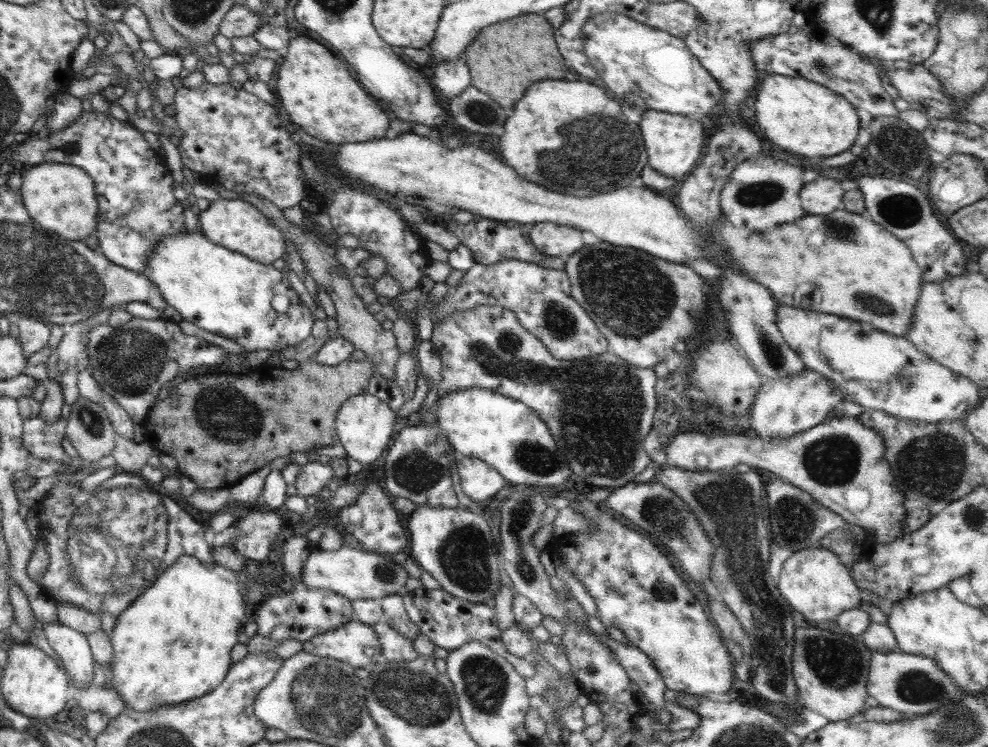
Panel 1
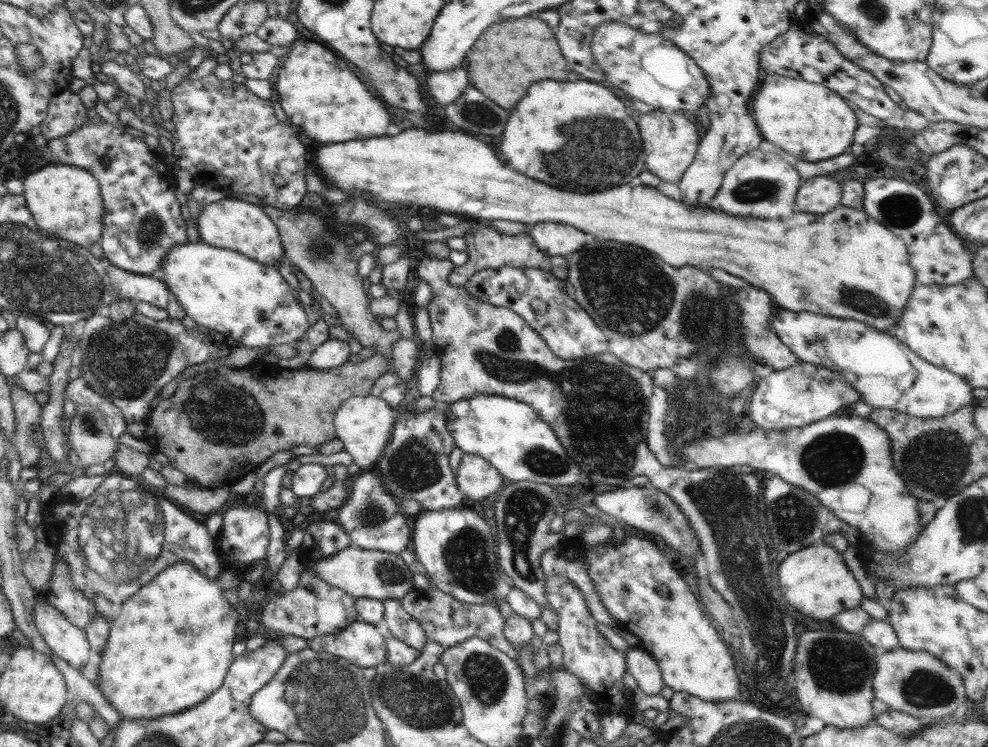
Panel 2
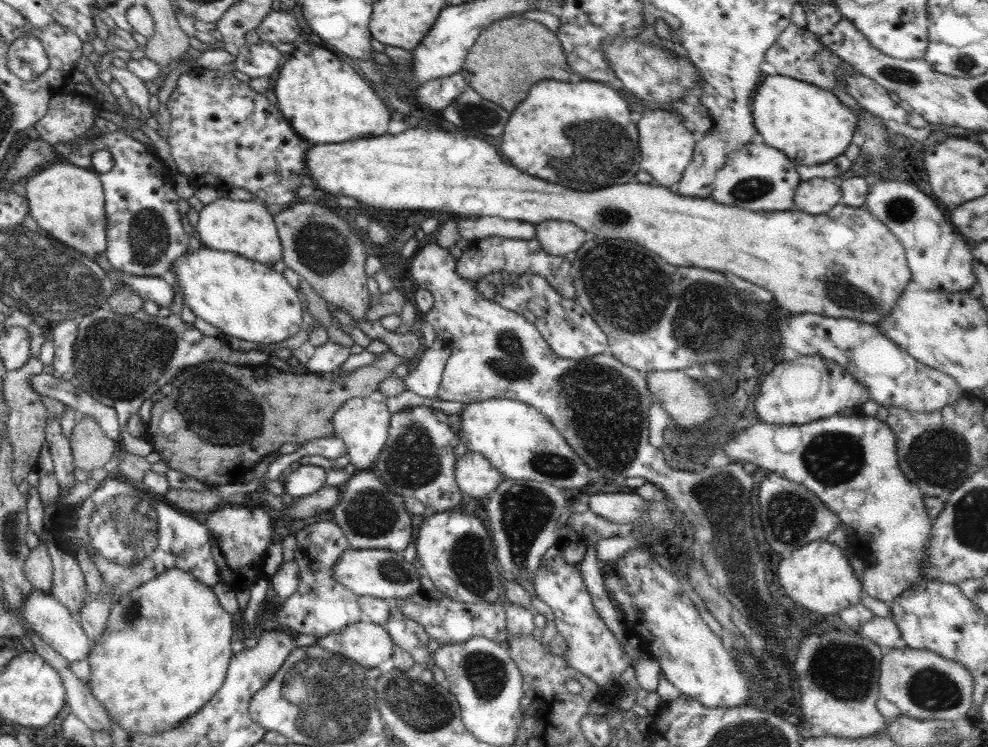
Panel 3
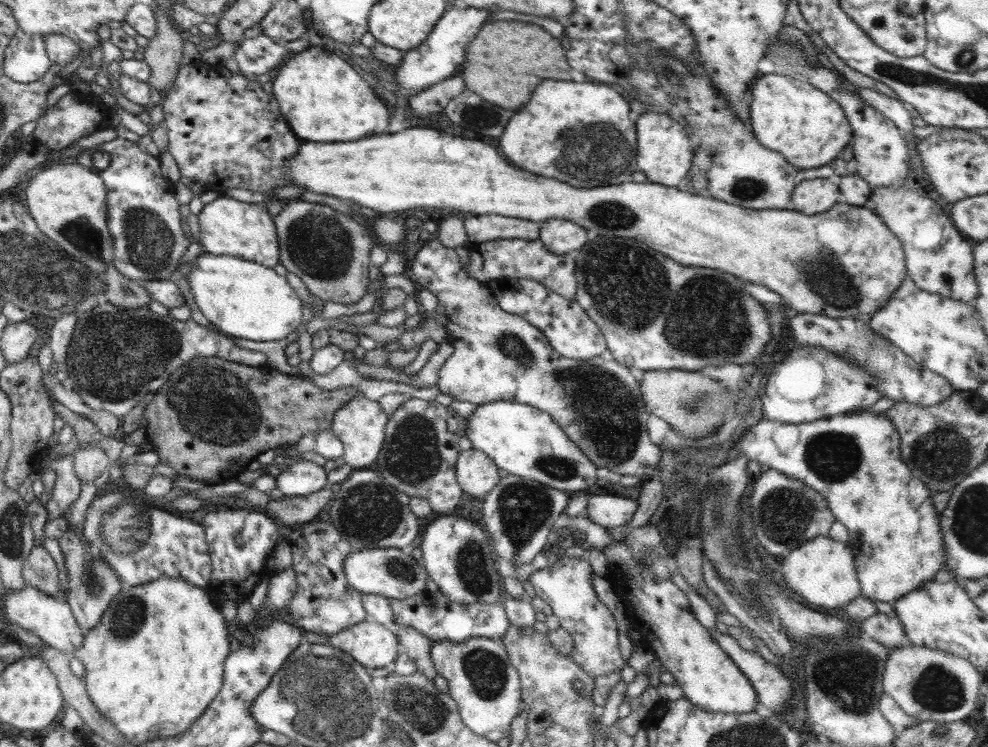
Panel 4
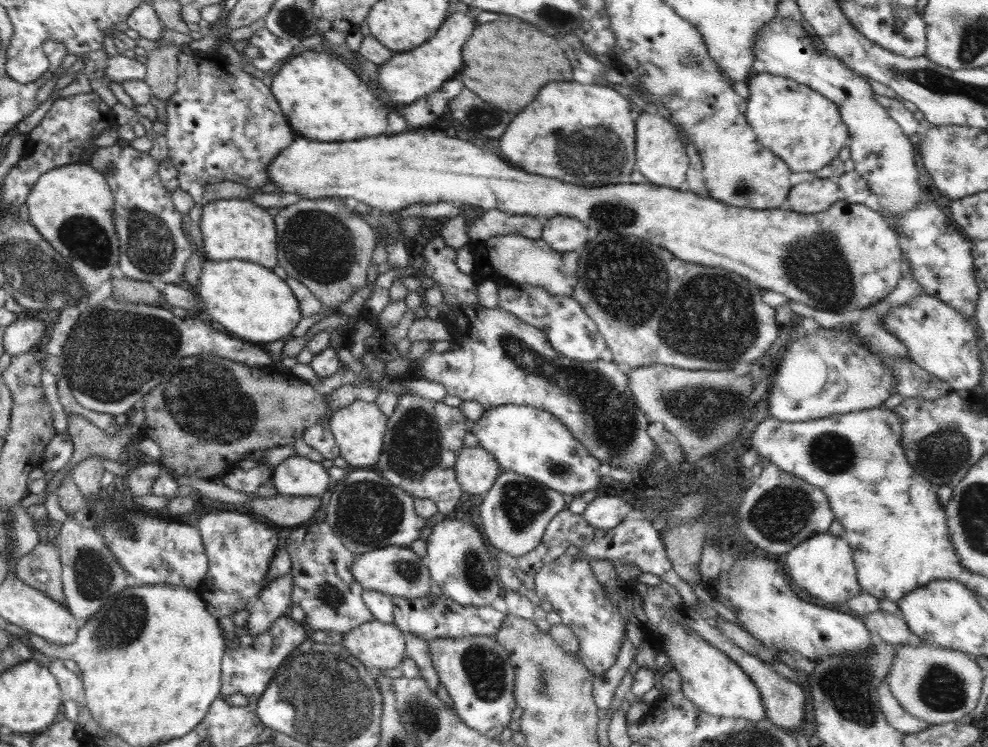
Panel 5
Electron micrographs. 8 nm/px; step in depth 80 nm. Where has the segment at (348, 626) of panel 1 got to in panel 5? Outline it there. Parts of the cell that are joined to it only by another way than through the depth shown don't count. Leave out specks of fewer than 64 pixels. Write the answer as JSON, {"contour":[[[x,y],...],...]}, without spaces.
{"contour":[[[370,621],[343,633],[344,645],[364,666],[373,669],[396,668],[406,657],[406,639],[394,624]]]}

